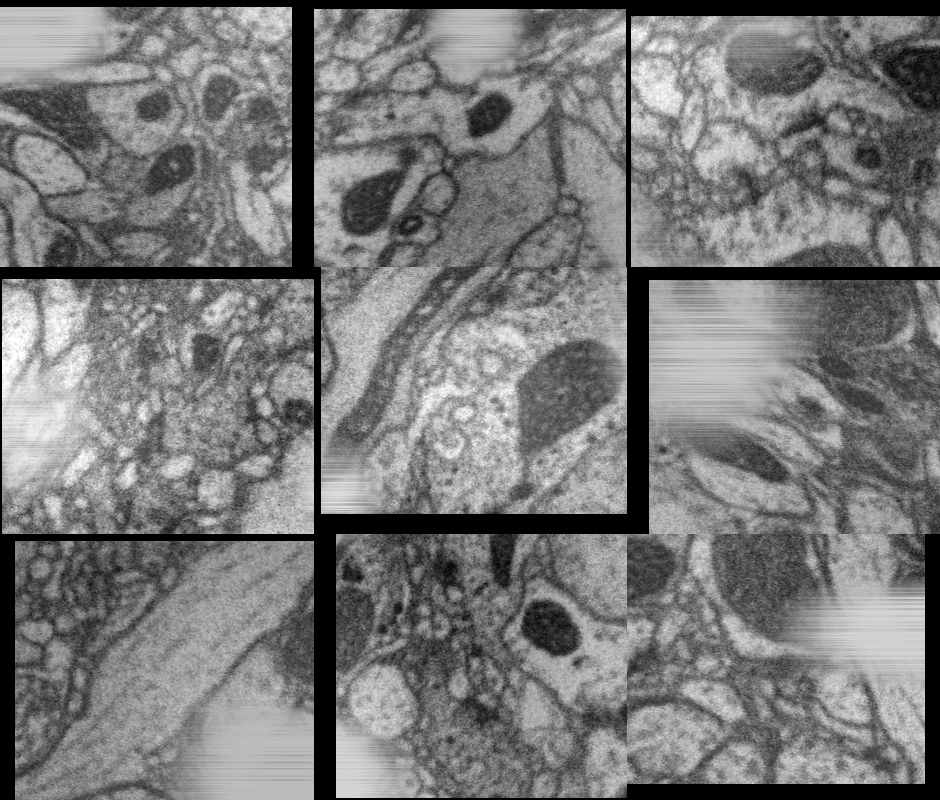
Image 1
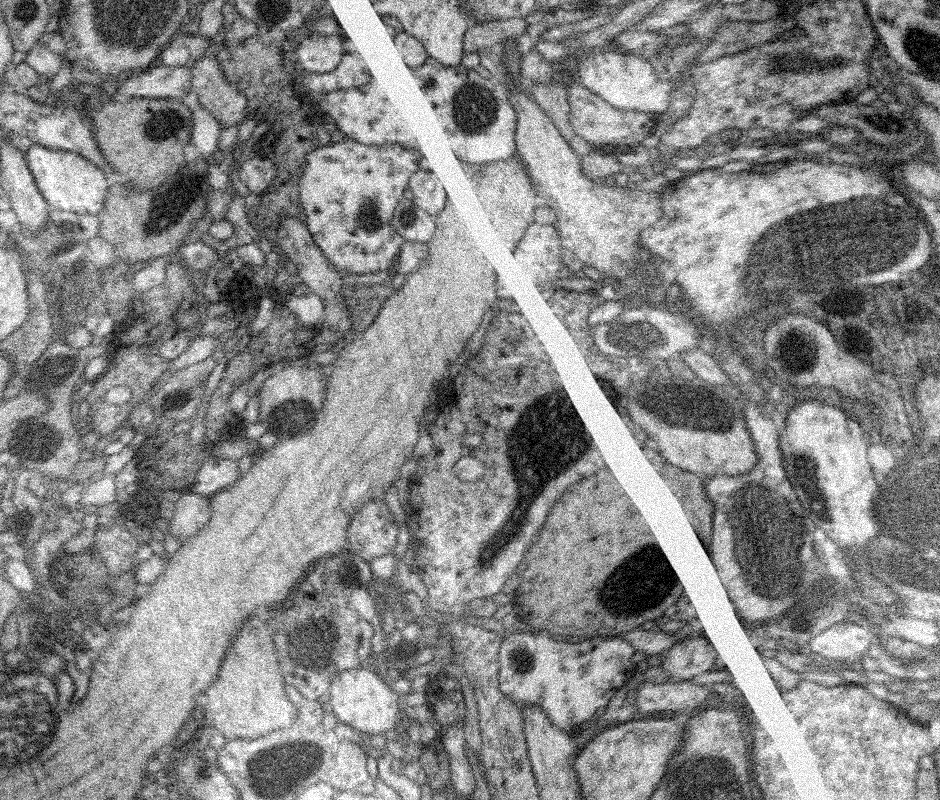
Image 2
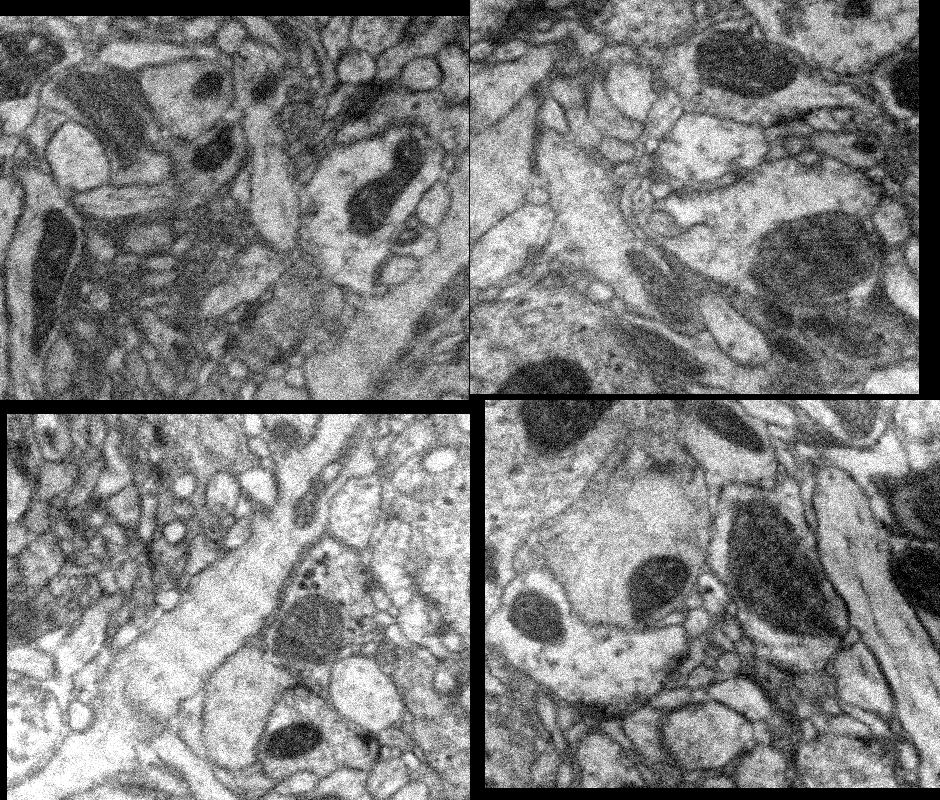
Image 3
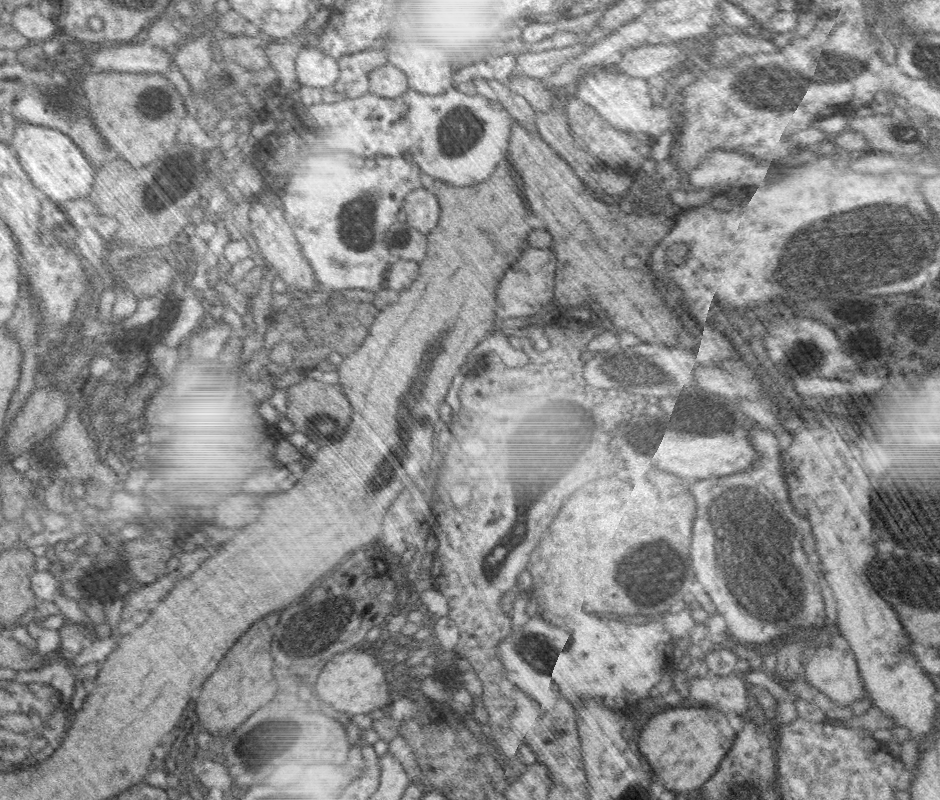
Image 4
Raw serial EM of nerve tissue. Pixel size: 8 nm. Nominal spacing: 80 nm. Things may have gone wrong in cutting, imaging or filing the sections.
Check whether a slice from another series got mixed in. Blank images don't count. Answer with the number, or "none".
none

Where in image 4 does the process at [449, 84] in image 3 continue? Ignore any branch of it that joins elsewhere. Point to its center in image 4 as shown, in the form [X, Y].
[365, 12]

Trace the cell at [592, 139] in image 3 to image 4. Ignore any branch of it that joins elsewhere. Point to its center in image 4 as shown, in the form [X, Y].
[553, 127]

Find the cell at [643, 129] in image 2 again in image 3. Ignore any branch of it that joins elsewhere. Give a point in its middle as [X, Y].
[611, 123]

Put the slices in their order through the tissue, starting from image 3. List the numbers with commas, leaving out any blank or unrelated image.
3, 1, 4, 2

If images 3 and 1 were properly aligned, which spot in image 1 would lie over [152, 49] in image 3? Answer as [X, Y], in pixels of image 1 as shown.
[99, 65]

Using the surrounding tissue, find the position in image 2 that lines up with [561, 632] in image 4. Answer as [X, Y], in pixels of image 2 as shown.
[543, 633]

